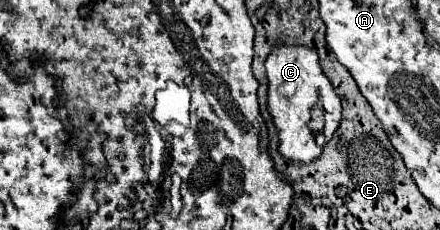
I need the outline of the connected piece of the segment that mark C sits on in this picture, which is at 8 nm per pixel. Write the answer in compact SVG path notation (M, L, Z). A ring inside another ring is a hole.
M277 44L267 56L265 68L269 78L269 110L279 128L279 152L293 162L313 162L341 120L341 100L323 74L317 52L301 44Z

